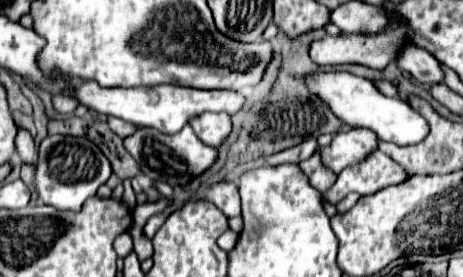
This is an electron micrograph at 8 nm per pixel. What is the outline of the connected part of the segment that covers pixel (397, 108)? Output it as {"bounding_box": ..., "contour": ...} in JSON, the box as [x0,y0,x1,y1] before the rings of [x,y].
{"bounding_box":[307,73,429,145],"contour":[[[315,73],[307,77],[309,89],[317,93],[331,111],[351,127],[365,127],[371,129],[381,141],[391,141],[397,145],[415,145],[423,141],[429,133],[427,119],[419,115],[407,101],[397,97],[385,97],[371,81],[351,75],[351,73]]]}

